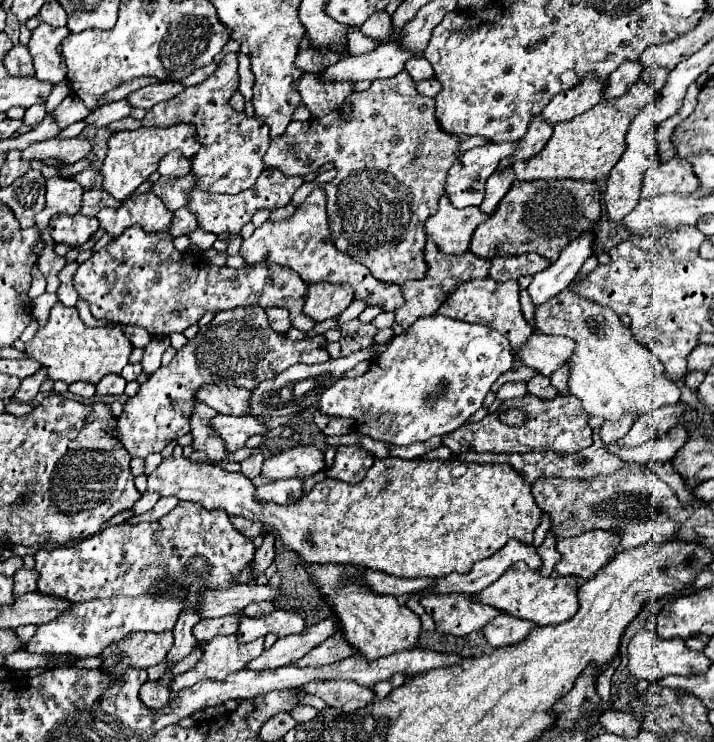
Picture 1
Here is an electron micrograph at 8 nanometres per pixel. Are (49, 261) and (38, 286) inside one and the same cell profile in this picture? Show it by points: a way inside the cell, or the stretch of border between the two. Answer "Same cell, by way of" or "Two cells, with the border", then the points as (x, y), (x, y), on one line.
Two cells, with the border (38, 261), (40, 272), (42, 272), (44, 278), (46, 278), (46, 292)

